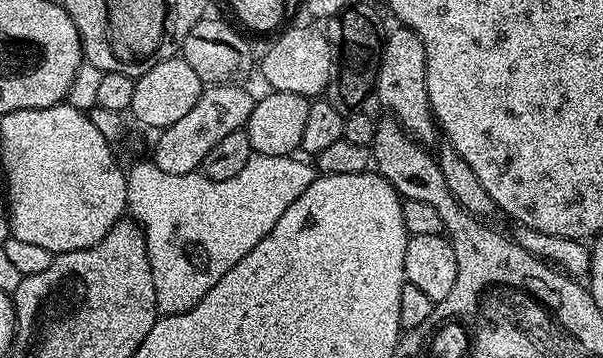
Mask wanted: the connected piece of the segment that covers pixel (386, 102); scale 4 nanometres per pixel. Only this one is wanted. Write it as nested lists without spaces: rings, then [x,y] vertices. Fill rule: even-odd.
[[[404,25],[394,26],[390,35],[384,36],[381,45],[381,64],[377,67],[375,99],[386,107],[388,114],[396,119],[412,138],[422,145],[430,145],[439,139],[439,128],[429,104],[425,80],[425,50],[419,33]]]

